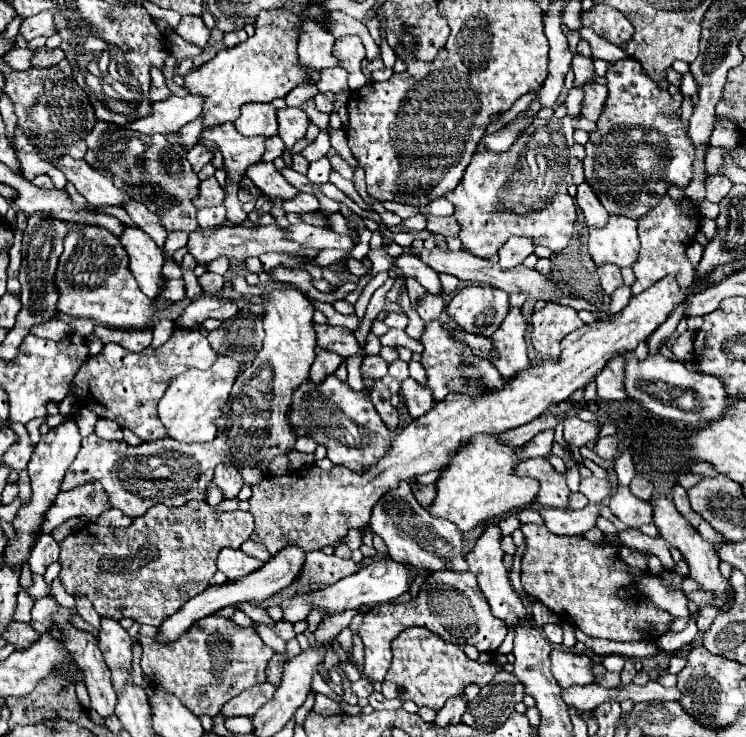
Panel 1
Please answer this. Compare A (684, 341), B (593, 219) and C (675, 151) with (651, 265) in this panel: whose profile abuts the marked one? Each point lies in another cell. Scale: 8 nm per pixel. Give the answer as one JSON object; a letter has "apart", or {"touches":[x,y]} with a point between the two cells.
{"A":"apart","B":"apart","C":{"touches":[652,207]}}

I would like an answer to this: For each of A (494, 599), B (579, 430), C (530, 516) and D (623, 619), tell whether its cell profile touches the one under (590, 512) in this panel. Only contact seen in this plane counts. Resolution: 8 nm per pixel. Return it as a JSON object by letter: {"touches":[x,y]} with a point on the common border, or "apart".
{"A":"apart","B":"apart","C":{"touches":[541,516]},"D":{"touches":[561,534]}}

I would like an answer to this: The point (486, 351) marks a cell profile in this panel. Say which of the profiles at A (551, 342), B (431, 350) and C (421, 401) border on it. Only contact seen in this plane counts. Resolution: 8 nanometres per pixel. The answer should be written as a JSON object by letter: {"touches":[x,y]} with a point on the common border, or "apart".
{"A":"apart","B":{"touches":[469,347]},"C":"apart"}

